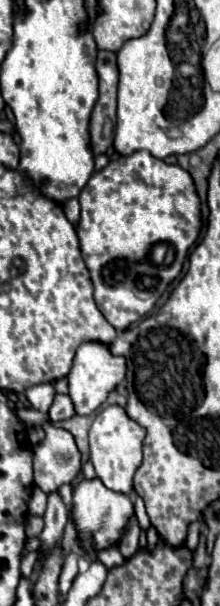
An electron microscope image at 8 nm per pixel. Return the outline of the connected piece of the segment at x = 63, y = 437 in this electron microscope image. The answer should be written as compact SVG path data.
M18 409L18 417L28 423L28 425L38 425L44 429L46 437L44 441L34 449L34 483L44 491L44 493L52 493L56 491L60 485L64 483L72 483L74 477L80 473L82 469L82 459L80 459L80 451L76 447L76 441L72 437L72 433L68 433L66 429L54 427L46 413L40 413L36 409Z

